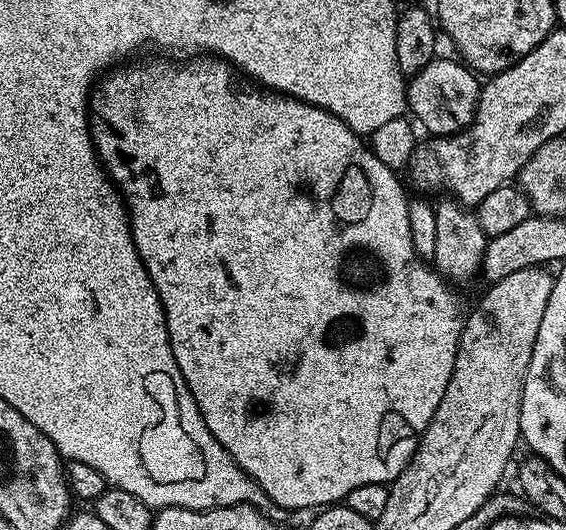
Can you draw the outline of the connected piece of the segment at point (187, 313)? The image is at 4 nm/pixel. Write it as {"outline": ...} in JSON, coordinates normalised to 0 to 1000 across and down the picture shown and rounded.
{"outline":[[[343,108],[323,117],[329,121],[320,126],[314,119],[299,119],[293,113],[299,109],[279,109],[286,111],[265,111],[260,119],[231,117],[223,123],[231,123],[231,126],[223,126],[217,134],[196,132],[171,151],[170,162],[155,181],[159,257],[166,268],[166,287],[173,291],[173,300],[186,315],[196,345],[208,355],[226,392],[230,438],[237,449],[244,483],[261,515],[261,523],[270,530],[272,543],[279,549],[286,581],[293,592],[297,636],[304,651],[304,666],[311,674],[311,689],[353,772],[353,787],[360,787],[360,802],[367,802],[367,817],[375,817],[375,825],[382,825],[382,832],[389,832],[389,840],[396,840],[396,847],[410,862],[410,870],[417,877],[424,877],[431,894],[477,943],[488,953],[504,957],[514,968],[541,964],[546,957],[567,960],[602,951],[611,934],[622,930],[622,923],[631,923],[634,915],[664,915],[666,911],[687,915],[694,911],[698,900],[717,883],[721,870],[735,855],[739,838],[746,832],[746,821],[756,809],[756,802],[777,764],[777,749],[784,749],[784,734],[792,734],[792,719],[799,711],[799,696],[806,689],[809,645],[816,634],[820,608],[820,579],[816,587],[814,575],[809,574],[809,557],[800,549],[804,543],[783,526],[747,483],[735,477],[728,455],[728,432],[721,432],[721,366],[717,368],[716,357],[703,347],[705,332],[691,315],[678,311],[678,304],[671,304],[671,296],[664,296],[664,289],[654,283],[648,264],[641,257],[631,255],[622,243],[615,243],[615,236],[608,236],[608,228],[601,228],[601,221],[594,221],[549,194],[518,187],[512,179],[500,179],[488,172],[465,168],[456,160],[443,160],[422,147],[415,128],[396,111]]]}

